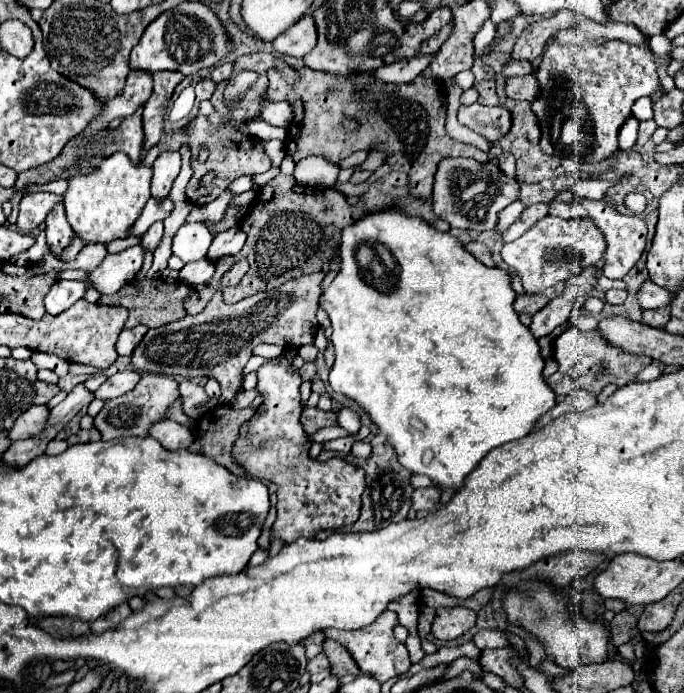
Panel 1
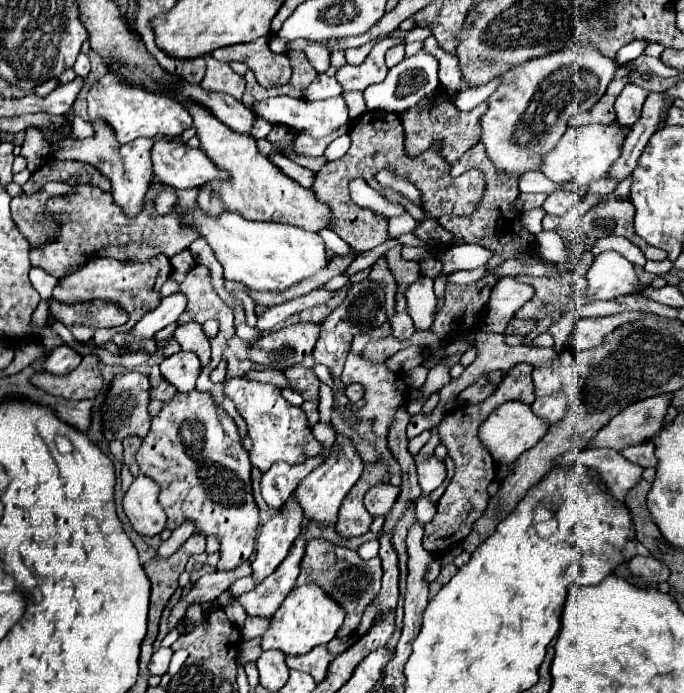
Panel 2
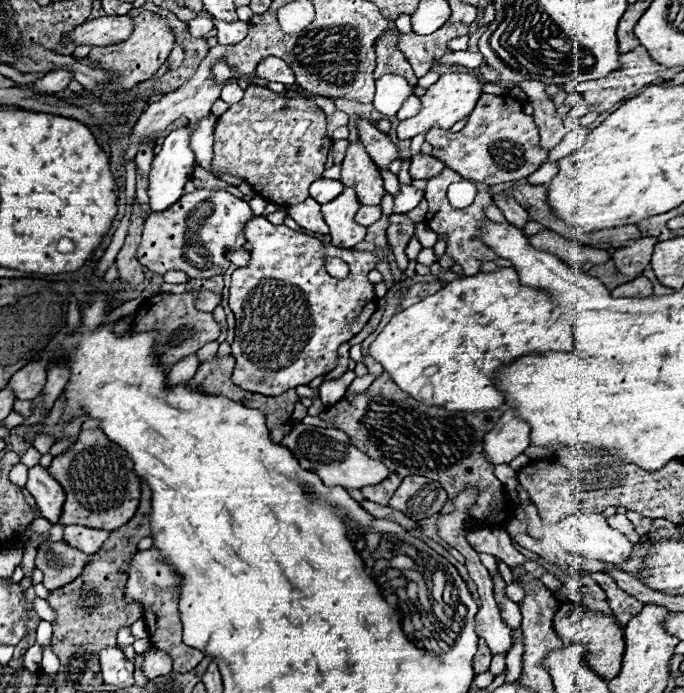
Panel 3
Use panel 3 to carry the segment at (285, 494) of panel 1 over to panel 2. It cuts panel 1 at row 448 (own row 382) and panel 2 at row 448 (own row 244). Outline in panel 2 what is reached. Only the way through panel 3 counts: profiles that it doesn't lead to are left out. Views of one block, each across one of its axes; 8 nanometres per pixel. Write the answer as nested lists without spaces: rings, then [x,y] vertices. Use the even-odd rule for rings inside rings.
[[[230,378],[224,382],[226,386],[226,396],[236,404],[240,416],[248,424],[248,434],[252,440],[252,450],[250,450],[250,460],[252,464],[266,474],[270,466],[278,460],[286,464],[302,464],[312,456],[324,456],[328,458],[332,448],[324,448],[312,434],[312,428],[308,426],[308,418],[302,408],[296,408],[288,404],[280,388],[272,384],[262,384],[262,382],[252,382],[246,378]]]

